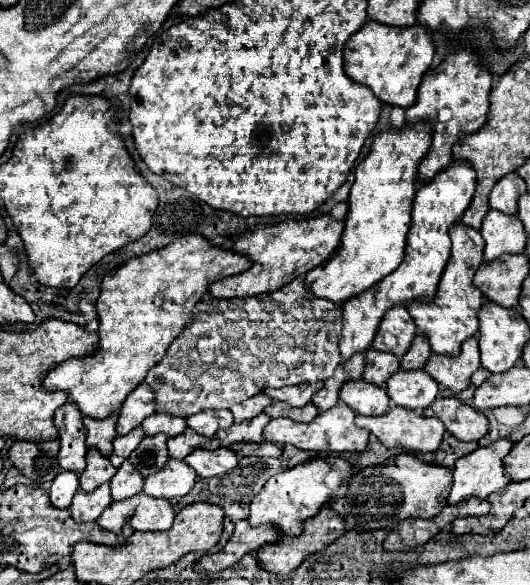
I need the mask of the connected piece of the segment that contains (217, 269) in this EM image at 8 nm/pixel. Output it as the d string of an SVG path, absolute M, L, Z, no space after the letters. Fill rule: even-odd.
M196 234L180 237L160 251L130 259L102 281L96 303L100 313L100 349L94 355L68 359L54 367L44 379L44 389L66 391L70 401L88 417L104 419L120 411L128 393L164 359L170 343L192 321L192 311L208 293L210 283L242 273L250 263L246 255L214 247Z

